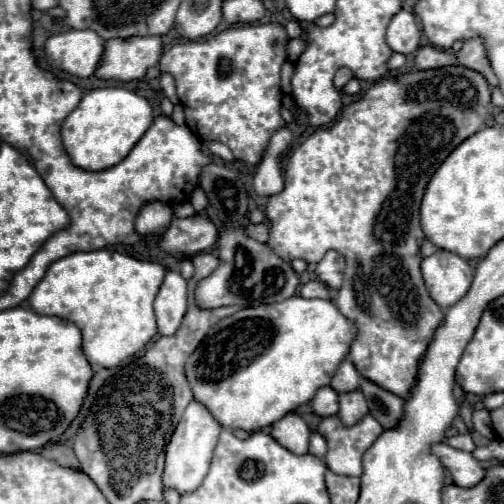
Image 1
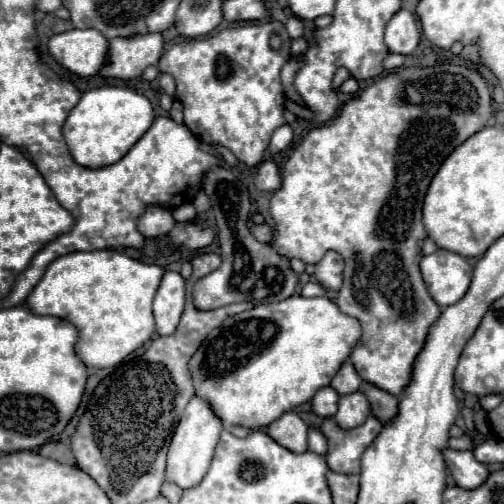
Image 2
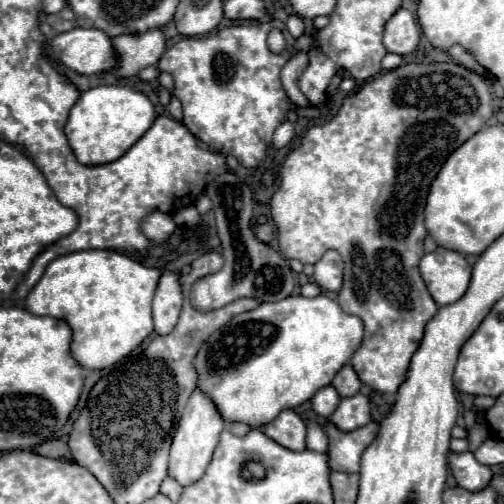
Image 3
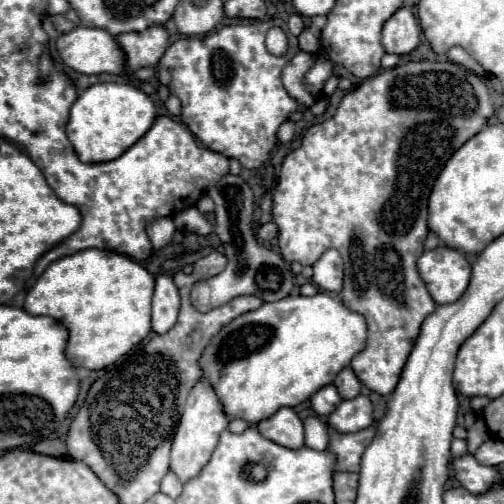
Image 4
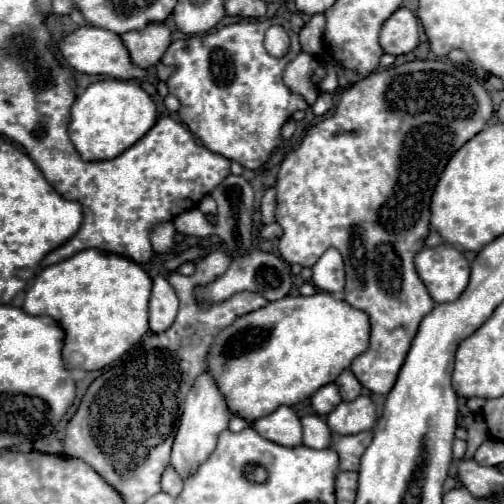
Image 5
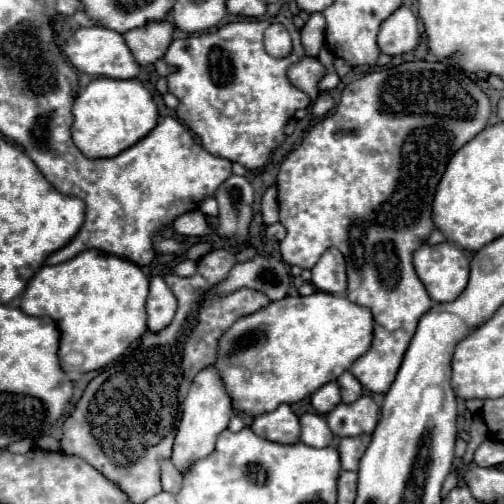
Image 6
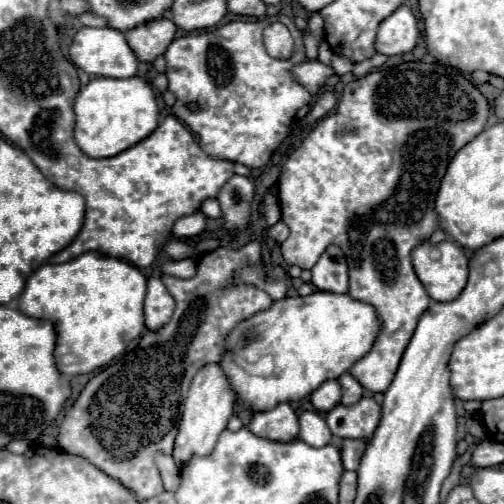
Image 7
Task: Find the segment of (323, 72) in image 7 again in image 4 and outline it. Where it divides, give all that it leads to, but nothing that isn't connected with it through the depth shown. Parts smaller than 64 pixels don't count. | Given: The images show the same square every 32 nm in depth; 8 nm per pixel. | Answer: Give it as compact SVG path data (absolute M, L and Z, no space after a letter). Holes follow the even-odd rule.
M298 52L282 70L281 79L284 88L288 90L288 94L302 106L310 108L314 104L314 98L308 96L308 92L304 92L302 86L302 78L304 72L308 70L308 64L312 64L312 56L308 52Z

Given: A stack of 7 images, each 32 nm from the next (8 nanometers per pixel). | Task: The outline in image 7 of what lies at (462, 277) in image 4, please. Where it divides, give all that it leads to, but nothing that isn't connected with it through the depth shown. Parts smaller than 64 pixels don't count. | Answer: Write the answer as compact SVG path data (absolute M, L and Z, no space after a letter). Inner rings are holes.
M444 240L440 244L422 242L412 252L412 264L414 264L414 270L420 278L420 282L424 284L428 296L436 302L456 300L456 296L460 296L460 292L464 290L464 284L468 282L468 258L466 258L464 250L452 240Z

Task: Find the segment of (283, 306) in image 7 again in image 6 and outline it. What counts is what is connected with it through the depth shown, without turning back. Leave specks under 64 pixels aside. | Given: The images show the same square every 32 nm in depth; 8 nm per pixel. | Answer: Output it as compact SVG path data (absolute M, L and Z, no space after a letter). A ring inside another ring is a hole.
M314 292L312 296L286 296L284 300L276 300L266 308L242 316L218 338L216 360L212 366L216 368L224 390L232 400L232 408L256 418L266 412L276 410L280 404L294 404L316 392L326 382L334 382L342 372L346 372L356 358L360 358L372 342L372 314L368 308L360 308L344 296ZM264 360L272 360L270 372L258 372L256 366Z

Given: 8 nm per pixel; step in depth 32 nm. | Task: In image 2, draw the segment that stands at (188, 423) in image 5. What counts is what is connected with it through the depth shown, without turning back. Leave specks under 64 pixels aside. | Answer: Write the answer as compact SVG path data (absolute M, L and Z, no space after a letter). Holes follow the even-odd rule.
M194 396L176 430L172 436L172 442L168 446L168 462L166 462L166 482L172 482L180 488L194 488L202 482L202 478L206 476L208 468L210 468L210 460L214 454L214 448L218 444L220 432L224 430L224 426L220 424L220 420L216 420L214 412L208 408L208 404L204 404L204 400L200 400L198 396Z

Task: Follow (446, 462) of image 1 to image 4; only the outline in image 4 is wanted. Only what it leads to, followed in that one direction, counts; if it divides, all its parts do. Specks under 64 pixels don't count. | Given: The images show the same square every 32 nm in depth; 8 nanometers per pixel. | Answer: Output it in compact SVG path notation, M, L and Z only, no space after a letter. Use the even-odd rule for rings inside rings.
M472 454L452 458L452 468L454 468L454 476L460 482L460 486L470 490L472 494L486 492L496 480L502 478L494 468L478 464Z

